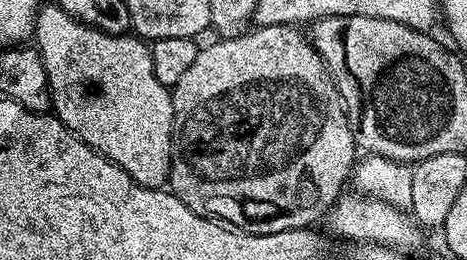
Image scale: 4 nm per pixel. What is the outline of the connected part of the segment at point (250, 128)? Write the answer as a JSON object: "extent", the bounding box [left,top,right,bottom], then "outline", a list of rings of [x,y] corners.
{"extent":[168,25,355,234],"outline":[[[296,25],[257,26],[238,38],[221,38],[209,47],[198,49],[195,64],[171,88],[173,96],[173,148],[175,157],[169,165],[168,189],[191,212],[204,218],[212,218],[222,224],[228,224],[247,234],[270,234],[284,230],[303,230],[312,227],[326,217],[333,209],[337,199],[346,189],[345,181],[350,181],[355,169],[355,130],[349,127],[349,118],[345,115],[345,106],[341,103],[341,94],[325,67],[326,59],[317,53],[312,41],[300,34]]]}

